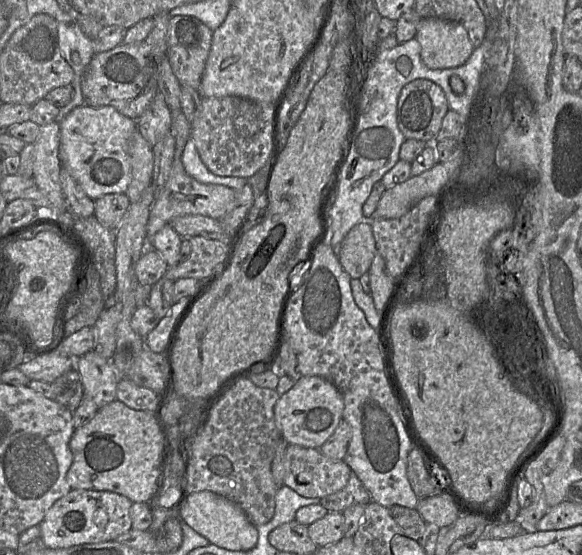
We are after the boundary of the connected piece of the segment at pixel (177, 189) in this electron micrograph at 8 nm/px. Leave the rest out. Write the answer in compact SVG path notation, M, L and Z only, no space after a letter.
M182 110L171 112L171 131L174 134L176 145L172 167L167 182L159 188L155 201L150 209L146 224L147 237L151 239L165 225L179 216L203 215L214 219L222 218L234 206L236 191L224 185L203 184L191 177L185 170L182 154L188 139L191 137L191 124Z

